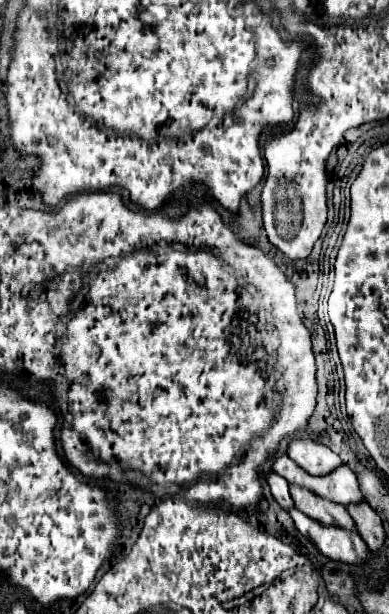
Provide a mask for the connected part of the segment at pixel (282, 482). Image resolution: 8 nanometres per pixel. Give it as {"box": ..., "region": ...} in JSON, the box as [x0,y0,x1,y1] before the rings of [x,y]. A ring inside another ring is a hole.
{"box":[266,471,294,511],"region":[[[274,471],[266,473],[266,481],[270,485],[270,493],[274,495],[274,499],[280,503],[282,509],[288,511],[294,505],[290,491],[288,491],[288,481],[284,477],[278,477],[278,473],[274,473]]]}

